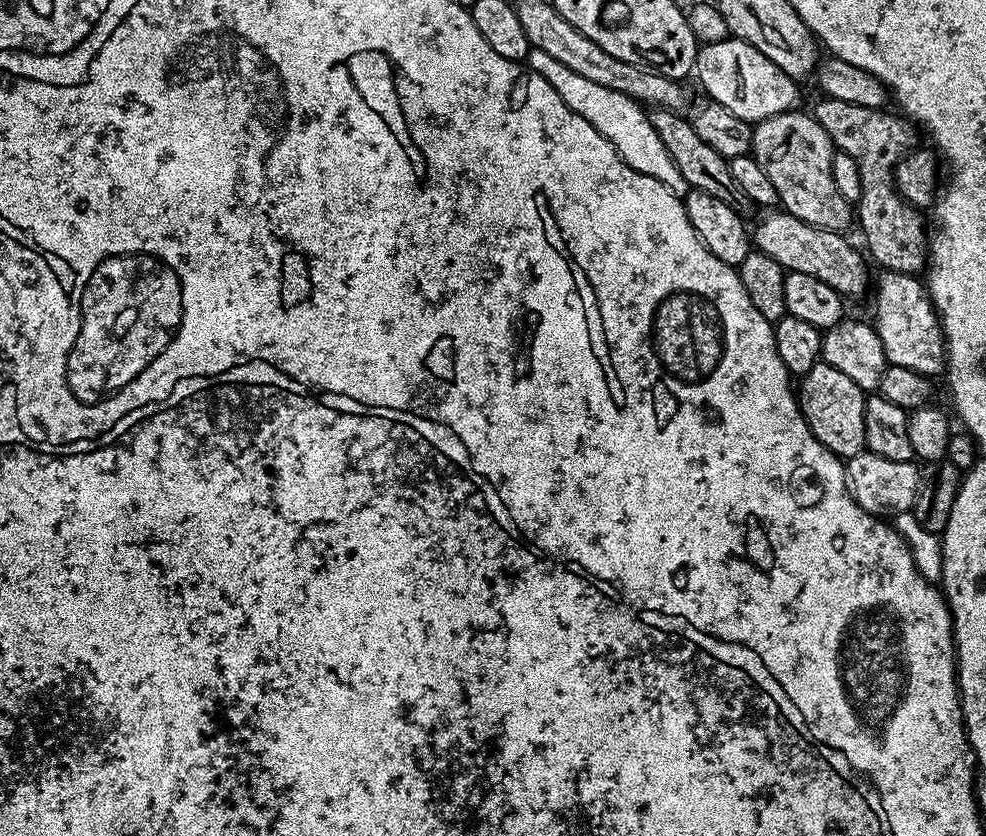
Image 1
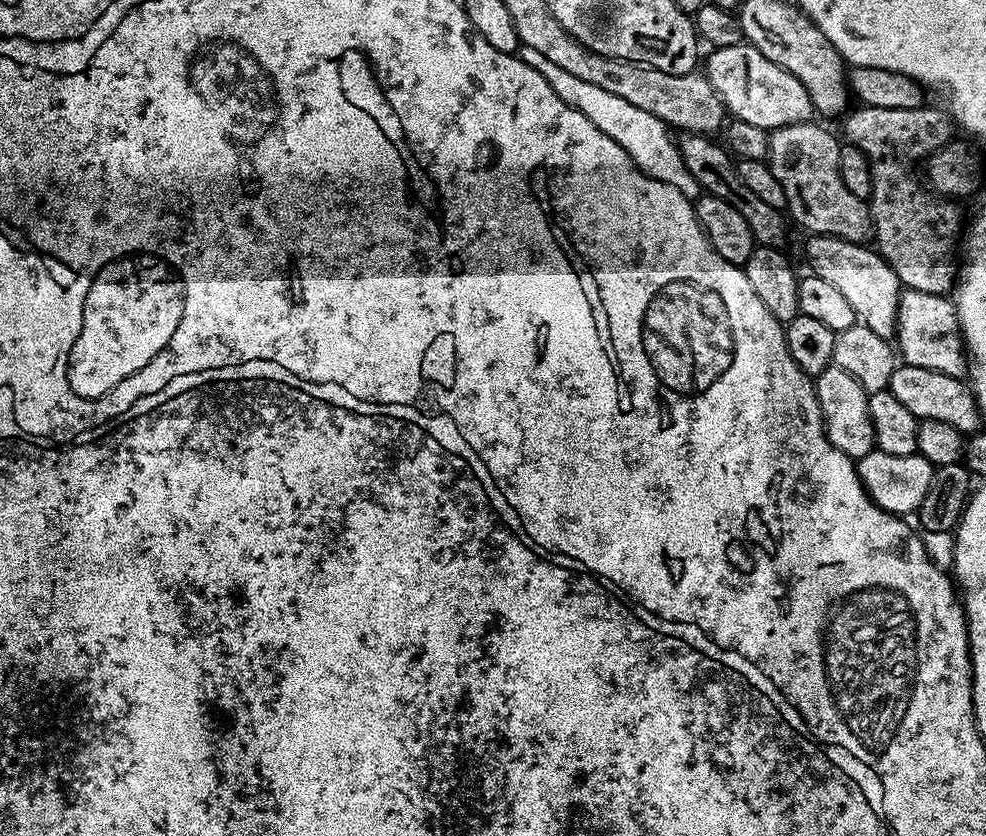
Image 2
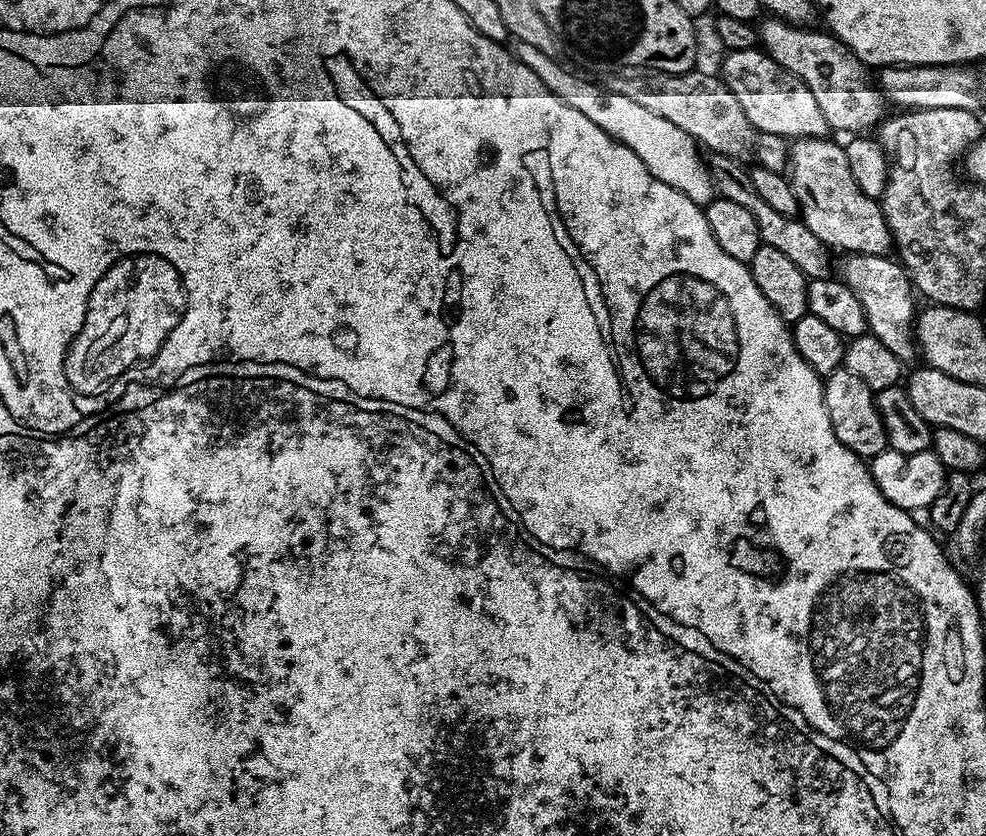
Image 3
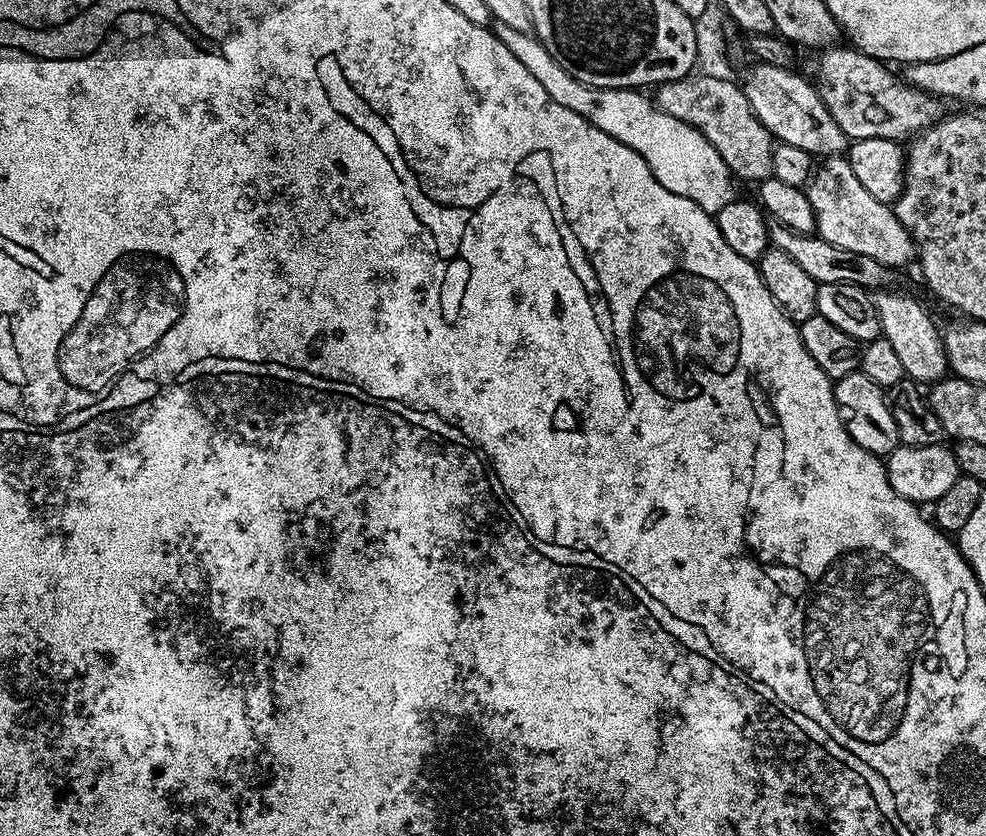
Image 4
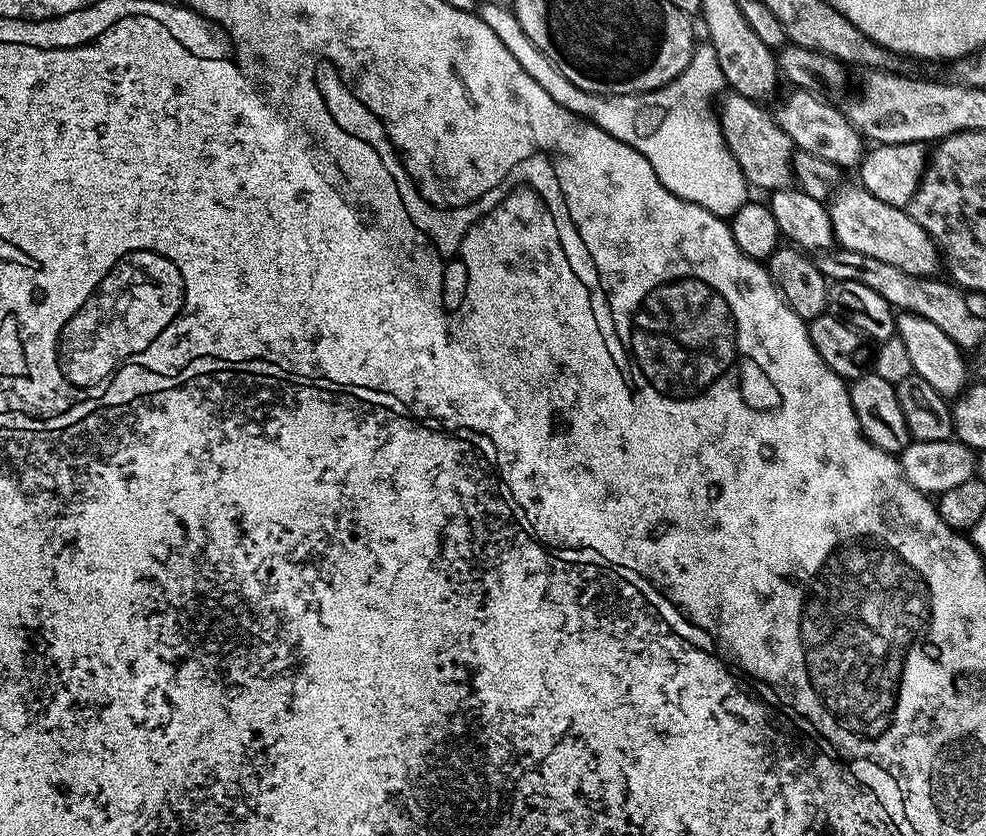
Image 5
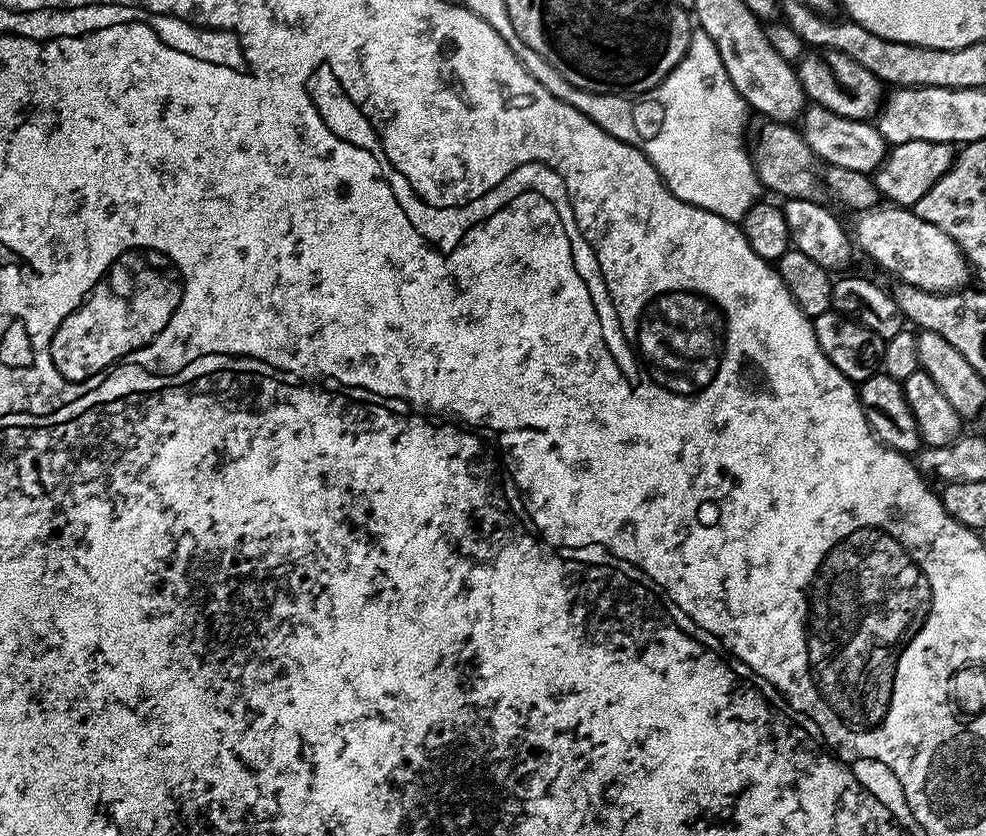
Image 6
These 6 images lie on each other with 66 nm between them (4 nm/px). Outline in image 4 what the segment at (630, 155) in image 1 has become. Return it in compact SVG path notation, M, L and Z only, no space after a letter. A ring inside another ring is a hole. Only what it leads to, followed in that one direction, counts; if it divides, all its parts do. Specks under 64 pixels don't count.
M530 38L521 49L515 53L518 62L530 70L530 75L542 86L542 90L550 90L566 110L574 110L574 114L582 114L598 130L610 134L610 138L618 138L630 150L634 150L650 166L654 178L670 190L670 194L688 196L690 202L702 206L709 214L715 214L722 204L737 199L737 185L730 181L730 173L726 162L722 162L722 154L710 146L702 133L694 126L666 114L656 107L651 99L648 100L643 91L626 88L594 88L578 82L584 88L572 88L572 76L554 62L554 58L542 46L539 40Z

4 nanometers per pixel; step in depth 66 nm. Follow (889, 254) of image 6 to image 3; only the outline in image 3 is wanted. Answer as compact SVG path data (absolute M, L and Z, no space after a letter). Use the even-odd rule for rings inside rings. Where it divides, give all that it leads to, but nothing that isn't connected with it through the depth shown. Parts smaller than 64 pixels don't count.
M802 136L791 141L786 175L796 199L799 219L803 220L806 226L810 226L810 230L814 230L814 234L818 234L818 238L822 238L822 242L827 244L829 249L845 248L843 251L848 254L889 255L893 247L892 235L880 212L880 205L862 194L862 190L858 190L858 182L854 182L850 166L846 162L843 143L835 144L832 138L822 136Z

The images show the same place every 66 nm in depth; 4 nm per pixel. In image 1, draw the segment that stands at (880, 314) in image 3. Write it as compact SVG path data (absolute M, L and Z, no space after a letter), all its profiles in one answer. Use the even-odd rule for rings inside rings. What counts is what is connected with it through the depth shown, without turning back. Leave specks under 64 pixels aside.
M768 210L763 215L750 232L755 251L774 258L774 262L781 264L785 273L810 274L818 278L818 282L826 282L826 286L845 298L860 296L867 288L869 291L869 261L859 247L856 249L847 240L844 232L810 226L810 222L802 222L802 218L794 218L794 214L783 210Z

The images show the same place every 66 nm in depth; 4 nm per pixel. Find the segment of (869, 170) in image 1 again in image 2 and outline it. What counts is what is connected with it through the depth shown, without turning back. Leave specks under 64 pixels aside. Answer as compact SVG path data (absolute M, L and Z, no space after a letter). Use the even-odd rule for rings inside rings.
M853 107L843 117L843 139L862 150L868 159L872 189L866 203L872 217L871 235L874 240L876 236L876 251L898 274L904 288L943 296L953 291L958 279L957 265L952 265L952 251L955 248L957 251L962 224L960 228L960 208L955 199L936 195L917 177L917 181L912 177L916 163L917 167L953 139L954 124L949 113L928 107L894 110Z

